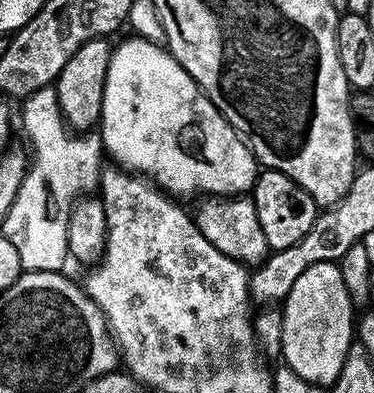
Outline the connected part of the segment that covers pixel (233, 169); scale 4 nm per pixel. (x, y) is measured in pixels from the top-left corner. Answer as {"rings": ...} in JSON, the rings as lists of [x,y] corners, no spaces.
{"rings":[[[128,35],[112,50],[98,132],[105,154],[113,157],[119,168],[143,175],[169,195],[200,193],[230,197],[247,194],[256,184],[258,162],[252,150],[241,141],[240,134],[230,127],[222,111],[200,90],[199,83],[184,70],[182,63],[163,44],[144,37]]]}

